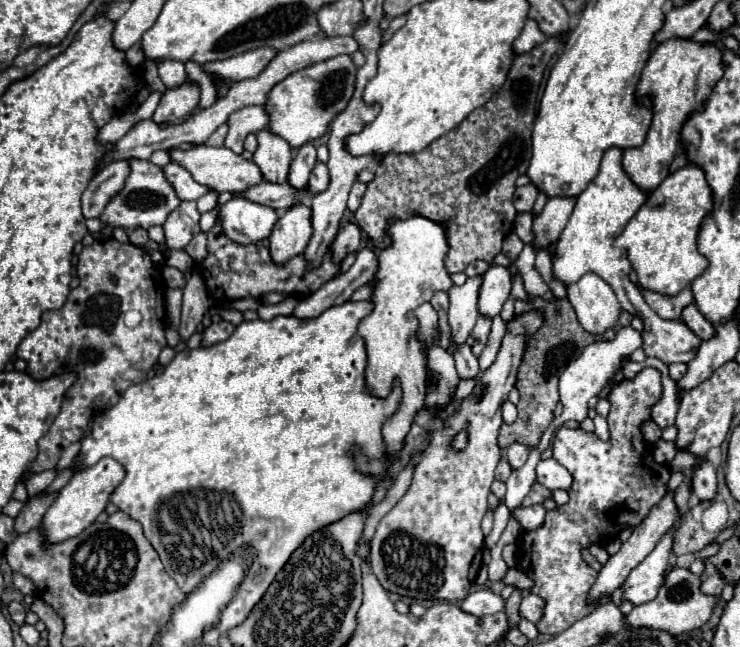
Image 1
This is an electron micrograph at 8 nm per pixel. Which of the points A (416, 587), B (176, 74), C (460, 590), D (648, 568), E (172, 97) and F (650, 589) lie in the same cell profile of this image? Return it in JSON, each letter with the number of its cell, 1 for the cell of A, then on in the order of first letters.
{"A":1,"B":2,"C":1,"D":3,"E":4,"F":3}

